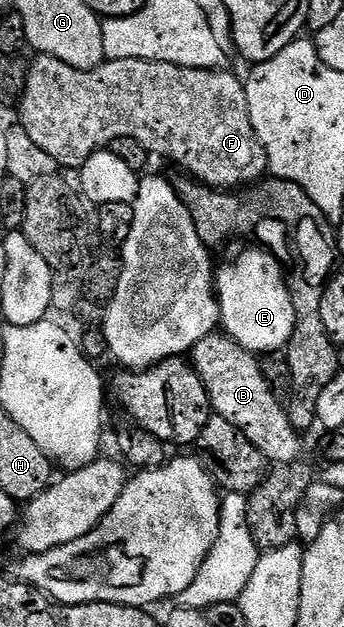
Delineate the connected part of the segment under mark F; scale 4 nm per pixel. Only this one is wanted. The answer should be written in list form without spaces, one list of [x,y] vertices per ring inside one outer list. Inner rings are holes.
[[[37,54],[35,58],[36,60],[31,60],[26,77],[26,89],[18,104],[18,112],[20,111],[18,125],[22,129],[26,129],[30,141],[34,141],[34,145],[38,145],[38,149],[42,149],[42,153],[50,153],[50,157],[54,157],[57,168],[73,167],[73,169],[79,169],[95,151],[108,149],[116,138],[130,137],[134,138],[135,141],[140,141],[153,156],[161,155],[162,158],[177,163],[180,166],[179,170],[185,175],[191,175],[196,182],[205,183],[207,187],[216,187],[220,191],[243,189],[265,178],[268,171],[268,158],[262,145],[256,139],[254,125],[250,121],[250,105],[246,105],[245,80],[241,76],[239,79],[238,76],[231,75],[228,71],[220,71],[221,69],[194,69],[193,67],[170,65],[162,61],[146,61],[145,59],[110,59],[100,67],[83,71],[82,69],[74,69],[74,65],[66,65],[66,61],[58,61],[58,57]]]

